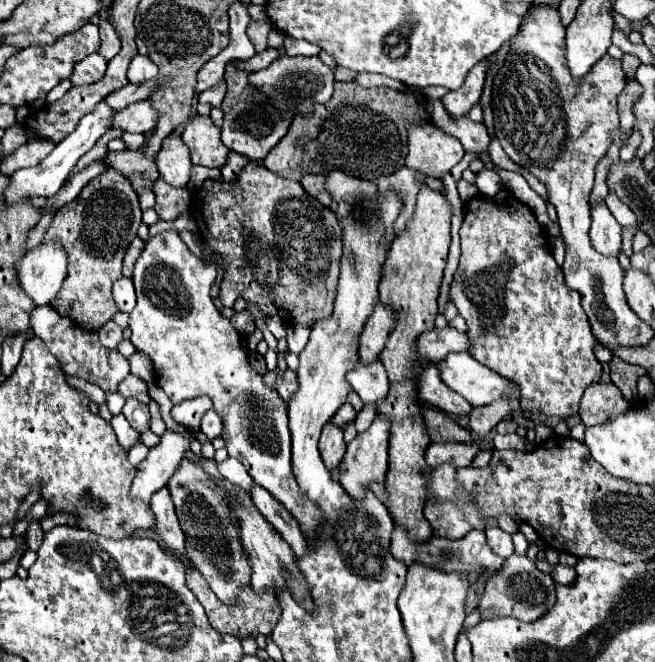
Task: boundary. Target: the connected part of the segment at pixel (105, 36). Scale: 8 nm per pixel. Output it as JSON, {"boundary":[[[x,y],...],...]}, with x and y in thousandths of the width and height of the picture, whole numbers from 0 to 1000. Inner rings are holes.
{"boundary":[[[154,30],[154,33],[151,33],[151,51],[154,51],[154,69],[151,69],[148,82],[154,82],[157,88],[169,91],[169,88],[185,76],[182,54],[179,54],[176,42],[173,42],[163,30]]]}

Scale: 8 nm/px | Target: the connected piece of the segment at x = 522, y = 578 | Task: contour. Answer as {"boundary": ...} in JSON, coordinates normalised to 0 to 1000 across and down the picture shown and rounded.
{"boundary":[[[780,837],[768,855],[750,867],[740,879],[737,900],[728,912],[728,921],[737,937],[762,934],[762,931],[783,931],[795,940],[817,940],[826,934],[841,915],[847,912],[847,879],[841,870],[829,867],[817,849],[811,849],[802,837],[789,840]]]}

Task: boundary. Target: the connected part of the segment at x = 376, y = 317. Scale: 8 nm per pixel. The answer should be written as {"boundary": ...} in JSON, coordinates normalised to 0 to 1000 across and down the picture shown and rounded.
{"boundary":[[[579,456],[548,511],[548,541],[554,550],[566,550],[576,544],[579,532],[588,526],[597,492],[600,492],[600,474],[588,459]]]}

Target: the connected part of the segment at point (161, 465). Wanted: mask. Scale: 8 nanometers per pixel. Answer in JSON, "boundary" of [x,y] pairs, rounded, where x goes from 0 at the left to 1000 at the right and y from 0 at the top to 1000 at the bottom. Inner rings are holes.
{"boundary":[[[255,650],[243,671],[227,680],[224,692],[212,701],[212,713],[200,734],[200,749],[215,752],[221,758],[231,755],[234,743],[255,734],[255,725],[264,719],[273,698],[282,692],[289,680],[289,662],[295,662],[298,650],[289,650],[289,659]]]}

